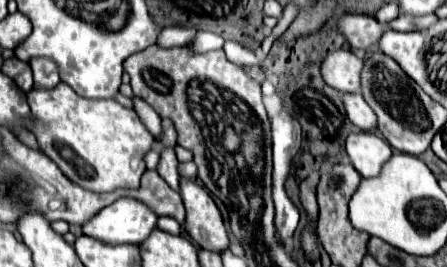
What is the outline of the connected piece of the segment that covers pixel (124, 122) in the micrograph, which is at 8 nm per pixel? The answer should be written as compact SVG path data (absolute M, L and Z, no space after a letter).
M64 82L52 90L32 88L26 92L26 98L36 118L36 130L32 130L32 134L40 150L50 156L72 182L92 192L140 186L140 176L146 170L144 154L154 146L154 136L132 108L118 104L114 98L88 100Z

